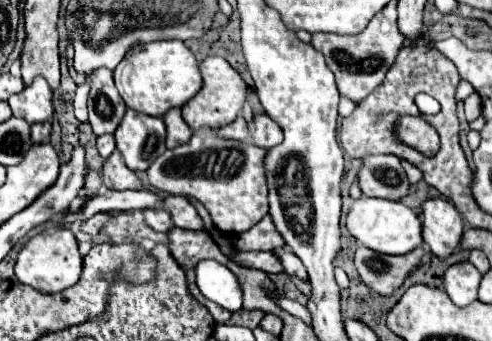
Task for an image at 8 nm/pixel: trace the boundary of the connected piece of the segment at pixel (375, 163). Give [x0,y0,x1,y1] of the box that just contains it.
[358,156,408,200]

